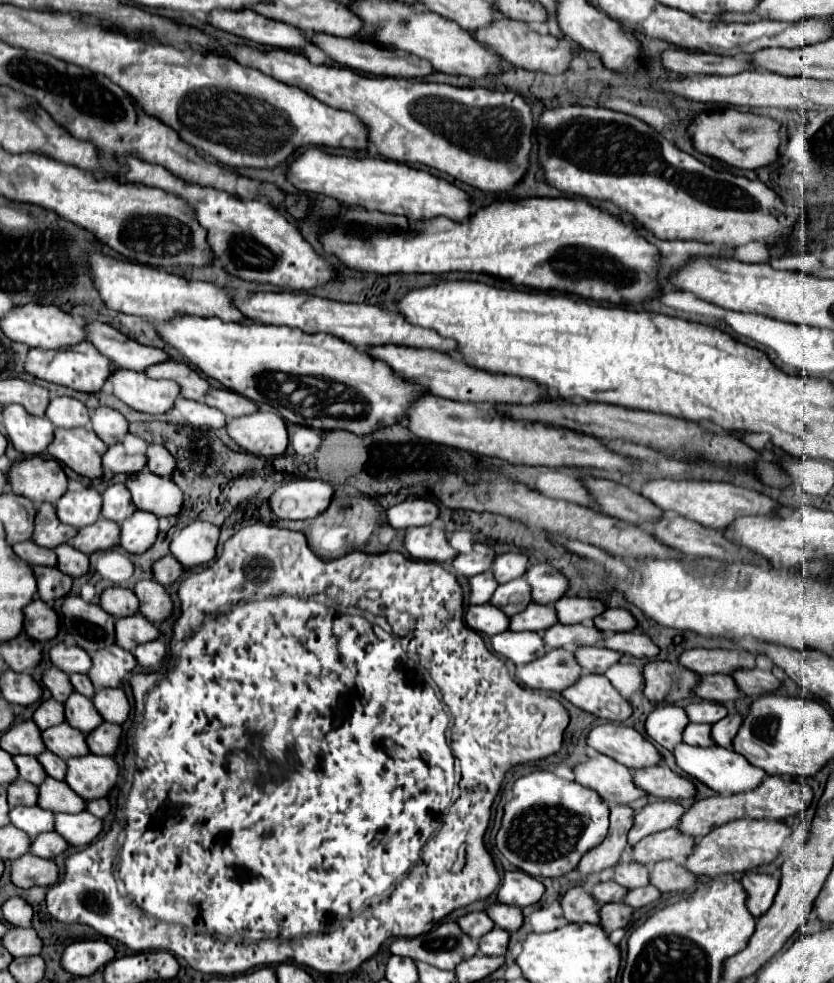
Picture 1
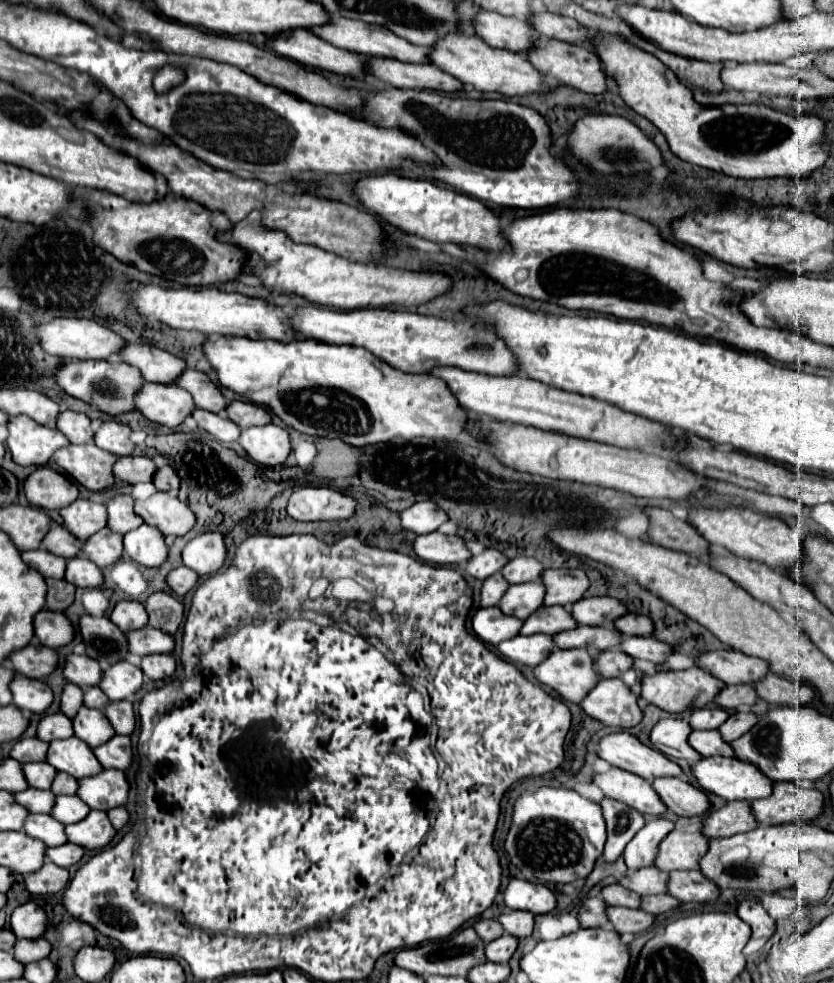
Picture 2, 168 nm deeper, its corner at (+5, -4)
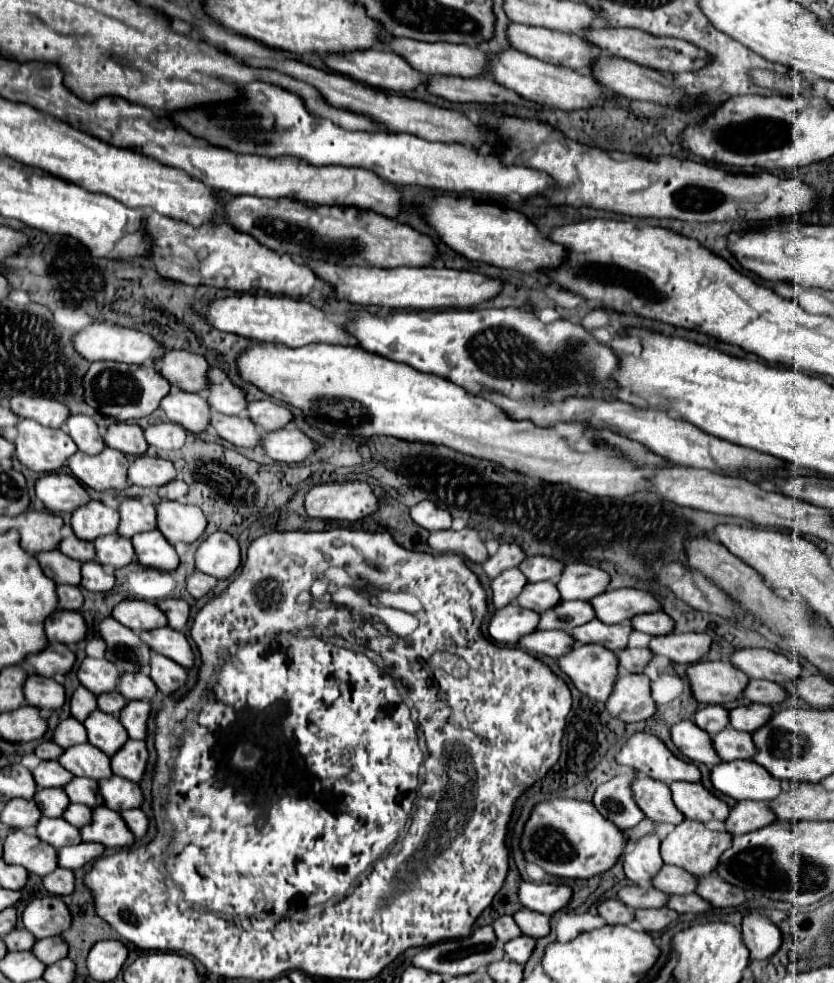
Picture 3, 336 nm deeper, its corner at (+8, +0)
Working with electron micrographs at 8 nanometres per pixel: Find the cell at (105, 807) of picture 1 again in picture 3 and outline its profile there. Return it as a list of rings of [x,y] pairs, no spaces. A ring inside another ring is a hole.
[[[129,809],[129,811],[121,811],[127,827],[135,833],[137,839],[145,837],[147,835],[147,829],[149,829],[149,819],[147,815],[141,811],[141,809]]]

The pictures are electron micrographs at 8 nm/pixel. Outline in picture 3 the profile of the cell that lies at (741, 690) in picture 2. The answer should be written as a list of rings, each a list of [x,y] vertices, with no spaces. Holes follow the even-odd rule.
[[[749,681],[745,693],[747,699],[751,699],[753,703],[765,703],[765,705],[775,705],[775,703],[783,703],[787,701],[787,697],[791,695],[787,691],[787,687],[779,685],[779,683],[771,683],[771,681]]]

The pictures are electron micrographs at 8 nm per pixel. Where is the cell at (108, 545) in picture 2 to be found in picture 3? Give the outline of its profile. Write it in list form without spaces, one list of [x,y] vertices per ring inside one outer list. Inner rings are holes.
[[[117,533],[99,537],[95,541],[95,549],[97,549],[97,561],[111,569],[127,567],[135,559],[135,549],[131,539],[125,539]]]

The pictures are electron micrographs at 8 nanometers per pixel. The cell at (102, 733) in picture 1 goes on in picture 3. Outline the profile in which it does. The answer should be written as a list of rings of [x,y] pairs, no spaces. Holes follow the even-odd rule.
[[[129,739],[125,747],[111,757],[111,767],[115,775],[129,779],[133,783],[141,783],[147,767],[147,759],[149,759],[149,751],[145,741]]]

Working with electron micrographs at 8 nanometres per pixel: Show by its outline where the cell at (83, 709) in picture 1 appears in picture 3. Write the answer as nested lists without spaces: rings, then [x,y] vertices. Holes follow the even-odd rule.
[[[99,709],[93,711],[83,725],[89,733],[89,743],[109,757],[113,757],[129,741],[129,735],[121,721],[115,715],[107,715]]]

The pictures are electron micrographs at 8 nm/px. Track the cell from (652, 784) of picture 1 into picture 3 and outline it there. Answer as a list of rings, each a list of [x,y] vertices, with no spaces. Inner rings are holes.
[[[677,781],[669,785],[673,791],[675,807],[693,821],[725,821],[729,817],[729,807],[723,799],[717,799],[701,783]]]

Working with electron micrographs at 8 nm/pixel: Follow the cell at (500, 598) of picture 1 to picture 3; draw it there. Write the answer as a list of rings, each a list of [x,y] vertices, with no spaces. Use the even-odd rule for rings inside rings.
[[[543,581],[543,583],[527,583],[523,593],[517,597],[517,605],[525,609],[533,609],[537,613],[543,613],[557,605],[561,601],[559,589],[553,581]]]

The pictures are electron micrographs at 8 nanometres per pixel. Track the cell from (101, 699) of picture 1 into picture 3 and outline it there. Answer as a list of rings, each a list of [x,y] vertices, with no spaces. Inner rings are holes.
[[[129,701],[127,707],[119,713],[119,719],[131,739],[141,739],[141,741],[147,739],[149,713],[151,705],[147,701]]]

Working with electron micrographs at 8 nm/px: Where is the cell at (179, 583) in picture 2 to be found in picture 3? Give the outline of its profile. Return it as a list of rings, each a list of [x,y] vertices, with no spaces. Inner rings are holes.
[[[195,571],[193,575],[187,577],[187,591],[189,591],[195,599],[201,599],[201,597],[205,597],[207,593],[211,593],[211,589],[215,589],[217,583],[219,583],[219,581],[217,581],[215,577]]]

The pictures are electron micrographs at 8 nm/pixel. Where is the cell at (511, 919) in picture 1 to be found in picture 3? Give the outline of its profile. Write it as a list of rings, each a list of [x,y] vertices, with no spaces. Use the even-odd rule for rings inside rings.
[[[521,909],[513,917],[515,917],[517,925],[521,927],[521,931],[533,939],[547,937],[551,931],[551,917],[549,915],[543,915],[543,913],[531,911],[531,909]]]

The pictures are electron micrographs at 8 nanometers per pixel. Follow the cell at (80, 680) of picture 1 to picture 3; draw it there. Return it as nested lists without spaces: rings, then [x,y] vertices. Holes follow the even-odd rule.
[[[117,691],[99,695],[99,697],[97,697],[97,703],[99,703],[99,709],[101,709],[101,711],[105,711],[105,713],[109,713],[109,715],[119,713],[119,711],[127,705],[125,697],[121,697],[121,693],[117,693]]]

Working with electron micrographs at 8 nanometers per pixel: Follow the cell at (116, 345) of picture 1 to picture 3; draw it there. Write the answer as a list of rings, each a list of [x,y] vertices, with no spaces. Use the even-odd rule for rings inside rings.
[[[167,351],[163,359],[155,361],[155,369],[181,391],[201,393],[209,387],[209,363],[201,355],[187,351]]]

